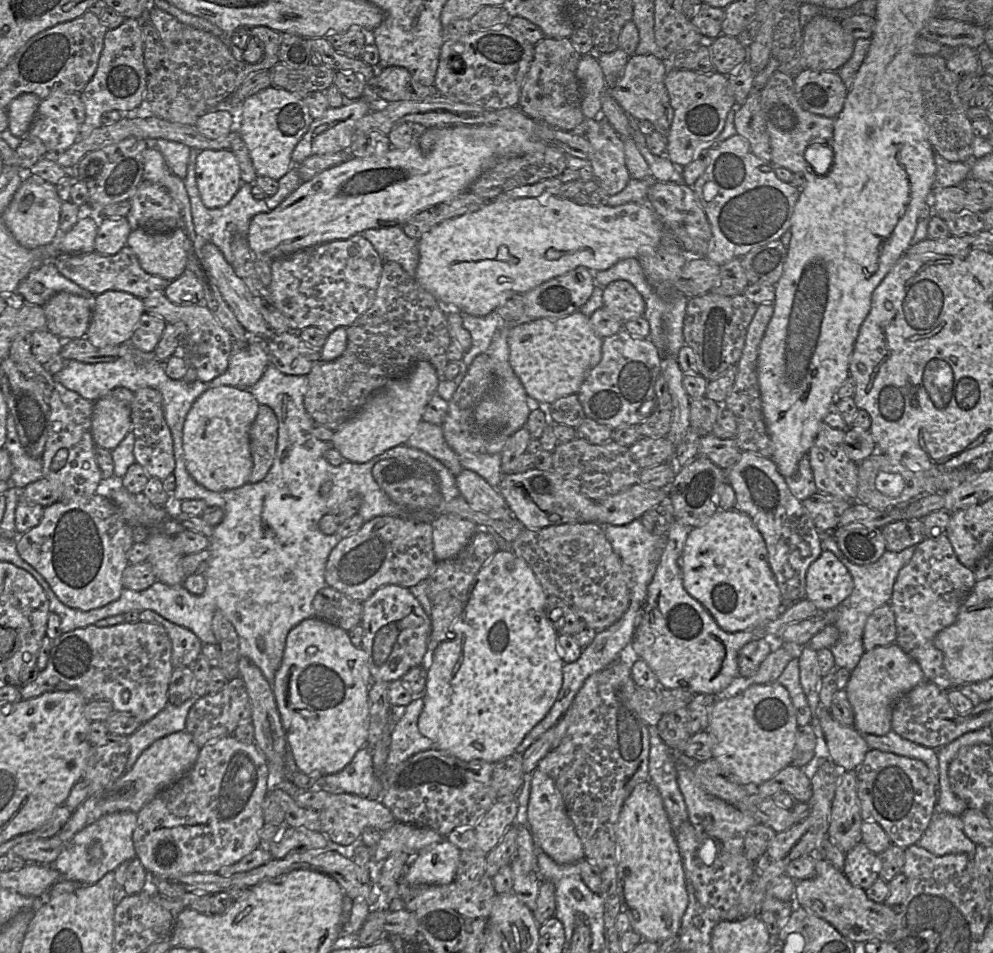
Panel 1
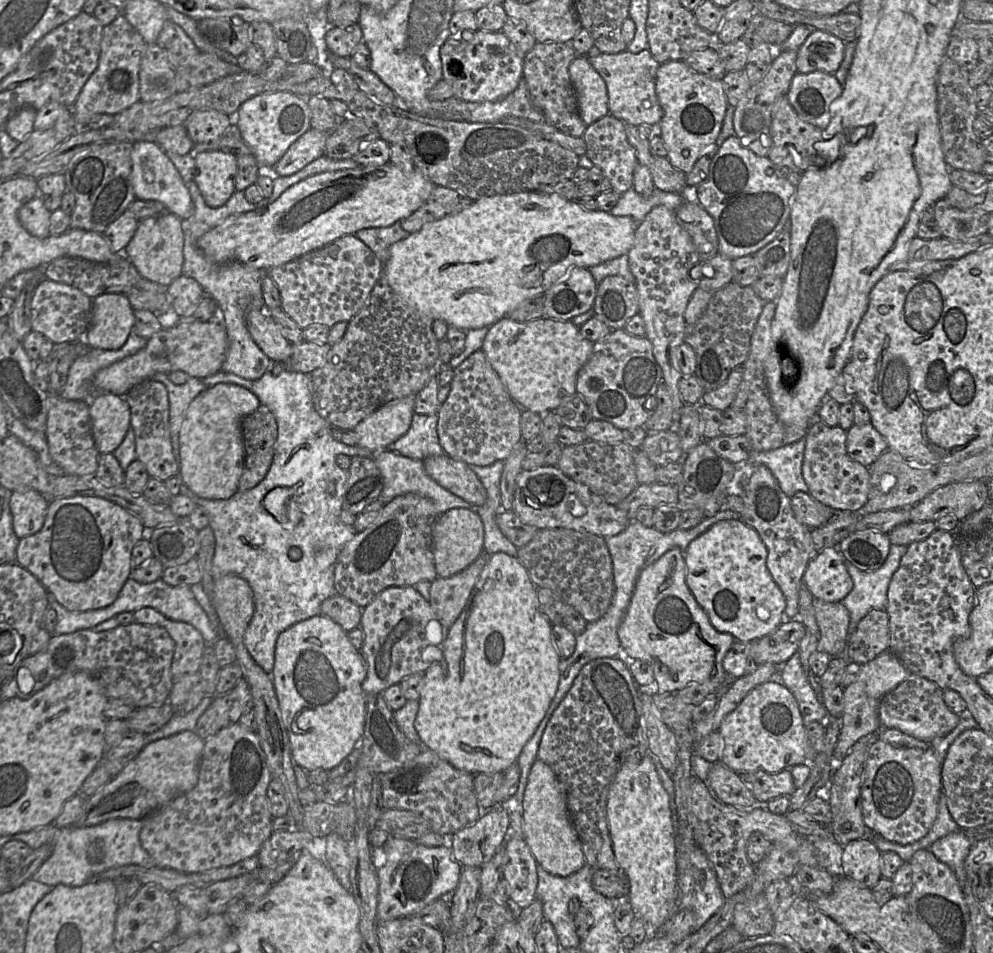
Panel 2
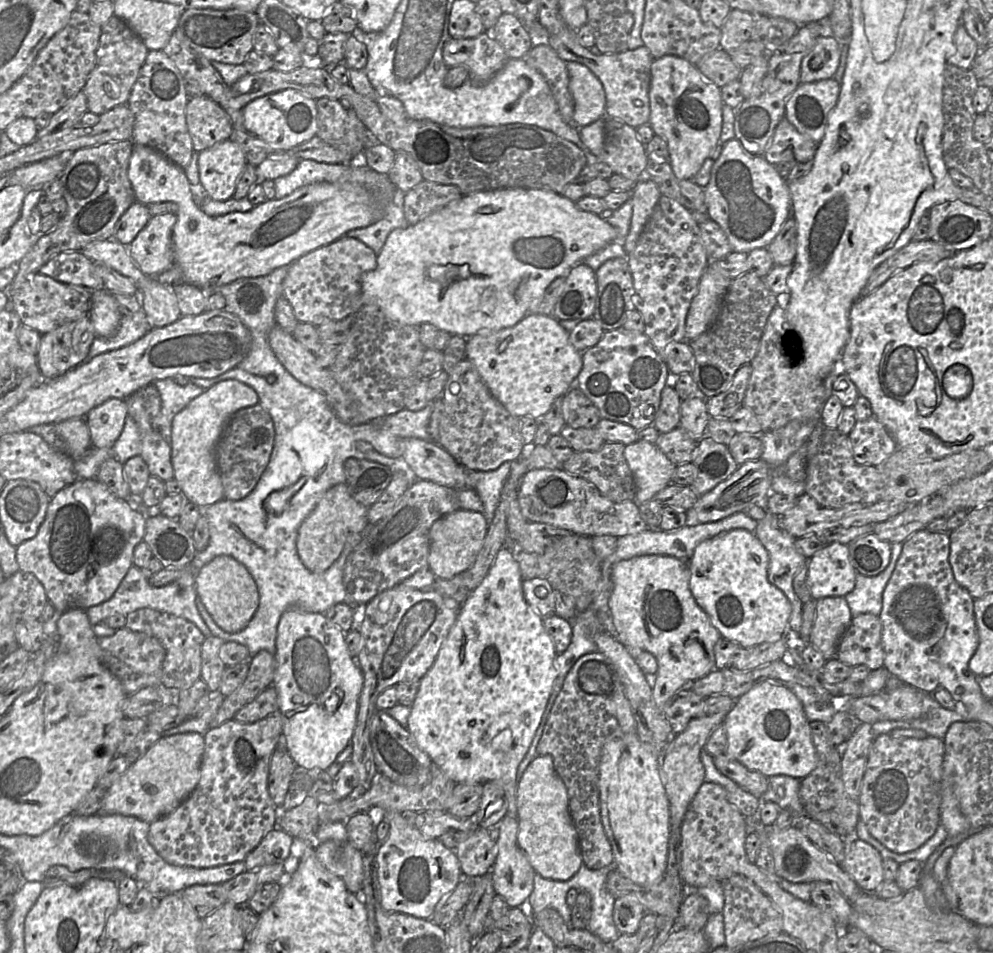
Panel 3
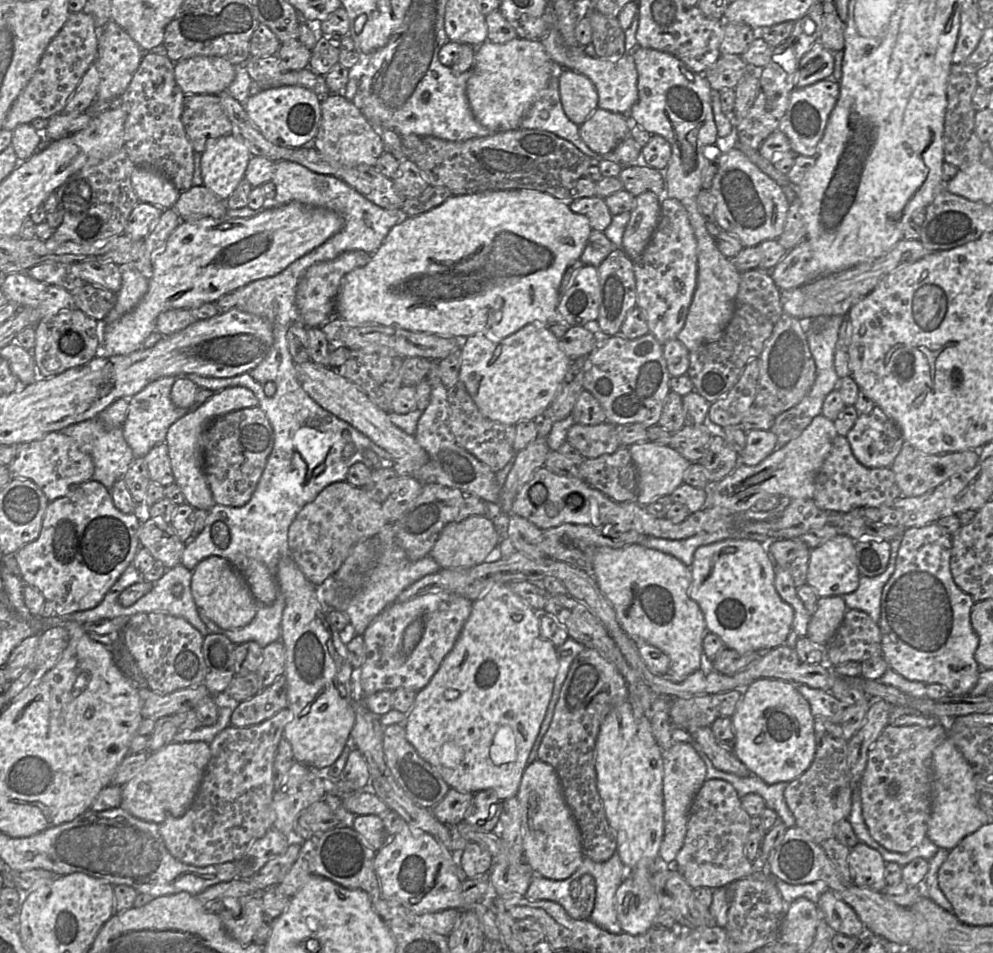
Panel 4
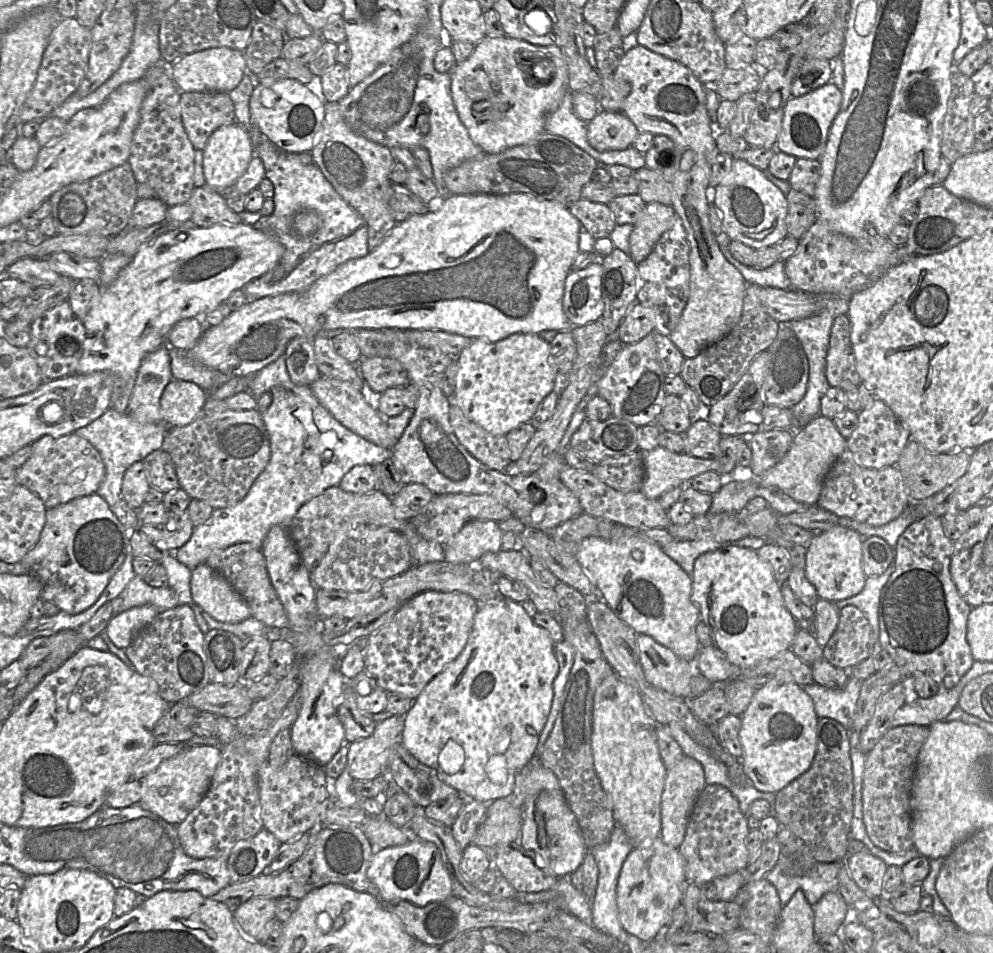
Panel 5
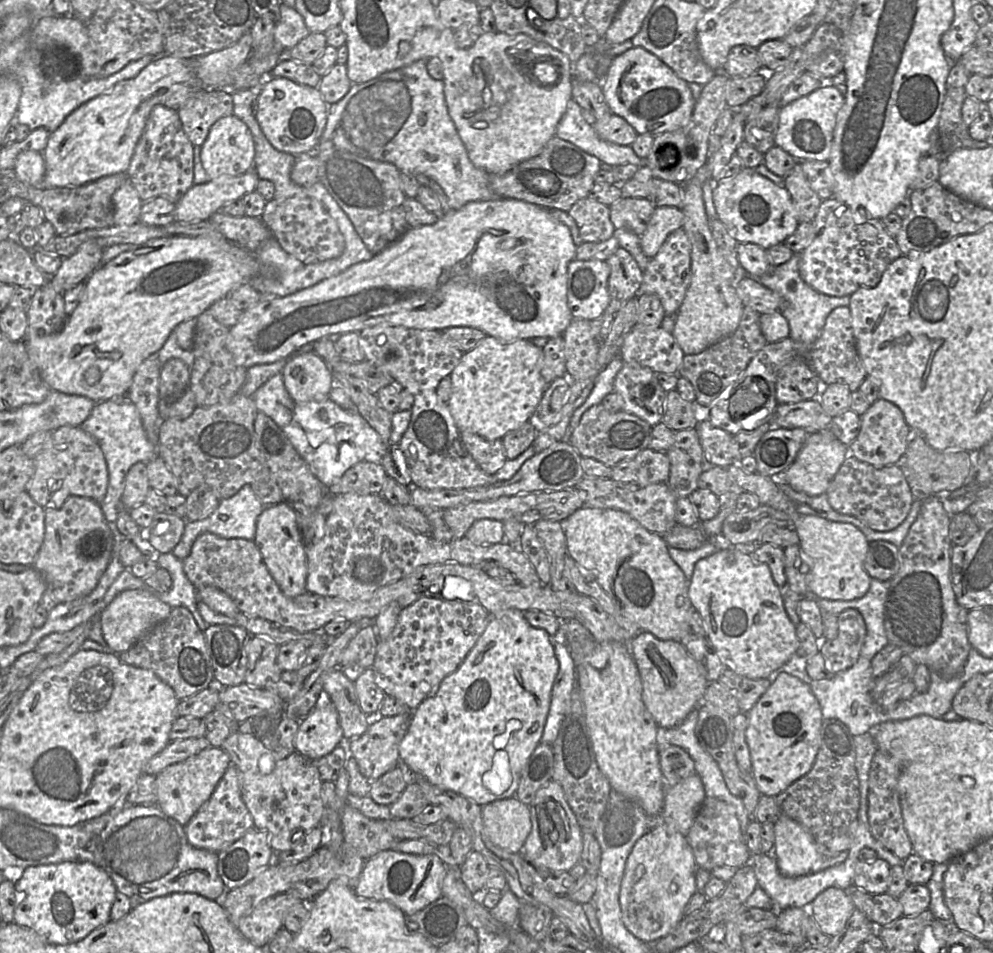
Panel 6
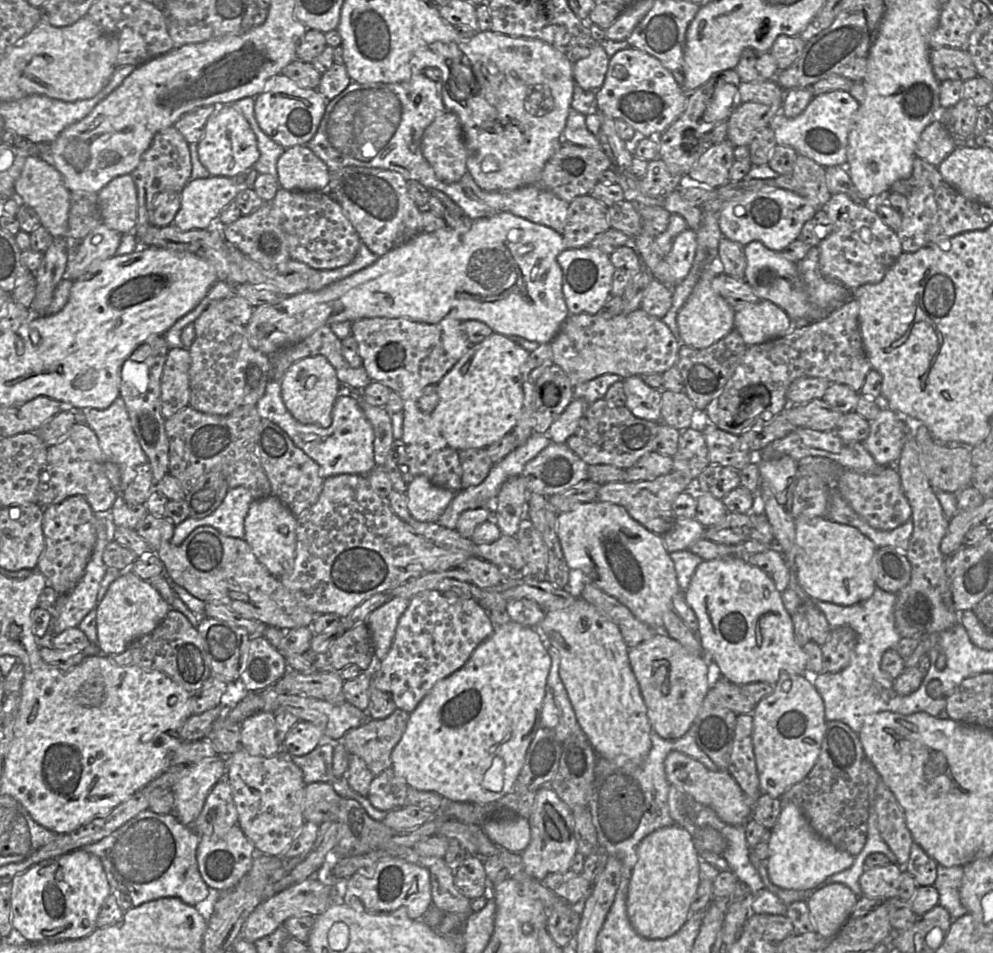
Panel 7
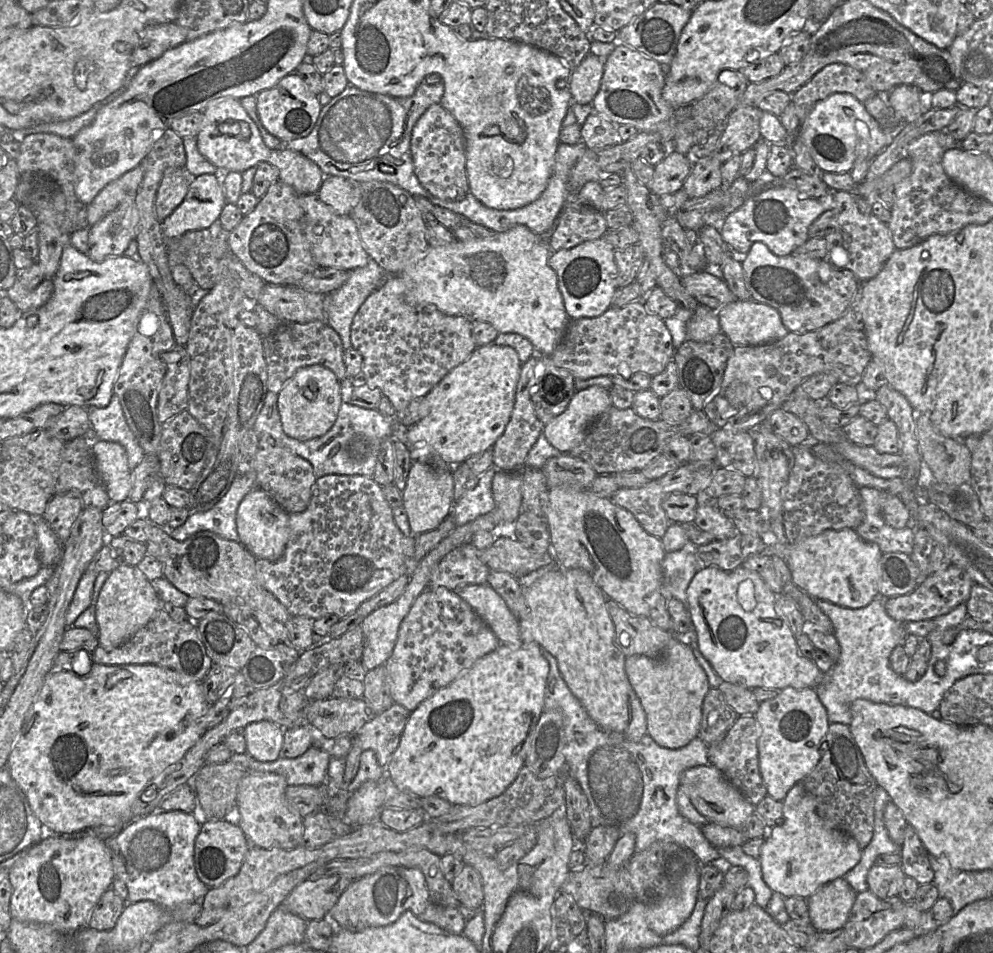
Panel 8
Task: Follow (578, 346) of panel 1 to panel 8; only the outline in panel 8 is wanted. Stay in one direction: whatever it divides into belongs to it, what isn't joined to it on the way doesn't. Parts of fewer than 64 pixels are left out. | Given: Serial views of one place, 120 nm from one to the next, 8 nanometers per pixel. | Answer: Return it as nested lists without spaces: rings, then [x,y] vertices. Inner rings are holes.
[[[493,342],[477,347],[467,360],[446,374],[425,396],[427,413],[415,425],[404,430],[406,443],[411,445],[425,441],[451,466],[459,465],[468,457],[492,448],[510,420],[521,367],[518,353],[510,346],[500,346]]]

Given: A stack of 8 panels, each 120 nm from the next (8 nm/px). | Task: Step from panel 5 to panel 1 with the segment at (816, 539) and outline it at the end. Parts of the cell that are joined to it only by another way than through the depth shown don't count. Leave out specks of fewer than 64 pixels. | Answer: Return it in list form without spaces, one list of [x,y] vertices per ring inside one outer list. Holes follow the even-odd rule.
[[[824,549],[806,574],[806,598],[819,609],[837,608],[853,591],[852,574],[830,550]]]

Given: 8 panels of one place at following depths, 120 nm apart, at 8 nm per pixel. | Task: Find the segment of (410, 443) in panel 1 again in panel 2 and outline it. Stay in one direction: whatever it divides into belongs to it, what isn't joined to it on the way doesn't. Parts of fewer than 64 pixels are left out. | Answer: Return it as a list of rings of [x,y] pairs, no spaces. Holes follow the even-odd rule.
[[[414,413],[409,430],[389,446],[402,456],[424,460],[444,454],[437,434],[437,414]]]

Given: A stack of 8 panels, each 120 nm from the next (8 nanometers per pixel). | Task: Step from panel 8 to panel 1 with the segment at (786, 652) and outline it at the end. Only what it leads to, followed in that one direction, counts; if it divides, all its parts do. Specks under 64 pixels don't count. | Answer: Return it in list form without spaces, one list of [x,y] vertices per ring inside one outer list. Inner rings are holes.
[[[736,509],[717,510],[703,525],[692,528],[687,536],[681,557],[682,580],[686,591],[698,600],[713,616],[717,624],[727,632],[737,632],[757,627],[778,618],[783,607],[781,591],[770,567],[765,540],[749,515]]]

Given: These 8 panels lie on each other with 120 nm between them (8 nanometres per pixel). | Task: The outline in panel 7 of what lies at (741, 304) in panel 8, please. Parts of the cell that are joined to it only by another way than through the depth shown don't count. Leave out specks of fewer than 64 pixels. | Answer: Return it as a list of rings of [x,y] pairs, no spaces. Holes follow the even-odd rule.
[[[768,300],[745,305],[734,316],[734,329],[742,336],[747,346],[762,344],[787,334],[794,327],[794,322],[779,306]]]

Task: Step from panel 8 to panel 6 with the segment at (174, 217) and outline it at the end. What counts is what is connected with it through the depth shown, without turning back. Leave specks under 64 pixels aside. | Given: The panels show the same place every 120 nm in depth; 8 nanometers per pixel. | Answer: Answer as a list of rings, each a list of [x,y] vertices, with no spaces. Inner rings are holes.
[[[253,169],[233,177],[220,177],[193,185],[176,203],[175,220],[199,222],[208,220],[227,203],[242,199],[255,191],[259,177]]]

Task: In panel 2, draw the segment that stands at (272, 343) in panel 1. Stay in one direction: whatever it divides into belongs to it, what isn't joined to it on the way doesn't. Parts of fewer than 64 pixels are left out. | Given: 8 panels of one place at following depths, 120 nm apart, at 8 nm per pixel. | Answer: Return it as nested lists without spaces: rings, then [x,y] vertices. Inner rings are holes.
[[[302,341],[292,345],[291,356],[280,364],[293,372],[310,374],[324,364],[331,347],[329,343]]]

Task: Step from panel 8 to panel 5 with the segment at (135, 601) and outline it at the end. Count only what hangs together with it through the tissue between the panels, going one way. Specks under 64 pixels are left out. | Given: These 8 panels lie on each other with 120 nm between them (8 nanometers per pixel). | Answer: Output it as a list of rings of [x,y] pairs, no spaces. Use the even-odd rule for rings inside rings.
[[[152,605],[133,607],[113,615],[105,632],[116,647],[125,650],[158,614],[159,611]]]

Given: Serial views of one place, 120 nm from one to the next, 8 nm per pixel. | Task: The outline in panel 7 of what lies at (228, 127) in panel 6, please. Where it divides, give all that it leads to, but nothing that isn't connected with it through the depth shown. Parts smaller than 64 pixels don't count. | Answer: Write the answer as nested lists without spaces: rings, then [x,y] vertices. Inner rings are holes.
[[[230,104],[217,106],[198,142],[198,157],[211,176],[237,177],[254,167],[260,156],[256,136],[246,118]]]

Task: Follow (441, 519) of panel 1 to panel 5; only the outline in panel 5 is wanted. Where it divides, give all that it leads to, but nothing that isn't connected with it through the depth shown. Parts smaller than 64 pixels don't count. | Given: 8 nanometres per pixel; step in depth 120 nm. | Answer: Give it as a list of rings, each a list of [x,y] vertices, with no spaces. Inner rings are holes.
[[[471,520],[462,529],[444,544],[445,560],[456,564],[477,563],[486,552],[501,550],[503,531],[494,520]]]

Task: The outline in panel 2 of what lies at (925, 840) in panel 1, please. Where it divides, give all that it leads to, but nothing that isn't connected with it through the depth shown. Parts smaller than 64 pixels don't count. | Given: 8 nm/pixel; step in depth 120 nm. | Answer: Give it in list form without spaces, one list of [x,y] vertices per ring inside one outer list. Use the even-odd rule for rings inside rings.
[[[958,828],[938,839],[929,847],[929,850],[939,861],[952,869],[961,889],[963,889],[964,884],[967,884],[964,861],[975,839],[971,838],[966,831]]]

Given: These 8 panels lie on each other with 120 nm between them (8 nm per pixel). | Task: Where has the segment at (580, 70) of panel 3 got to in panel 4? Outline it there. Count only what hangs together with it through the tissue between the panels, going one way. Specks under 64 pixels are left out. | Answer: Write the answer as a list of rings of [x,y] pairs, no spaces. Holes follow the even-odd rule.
[[[571,69],[561,70],[559,91],[566,116],[578,126],[598,108],[597,90],[583,74]]]

